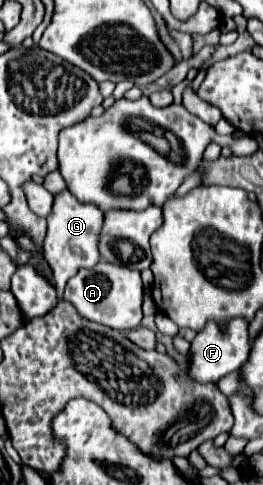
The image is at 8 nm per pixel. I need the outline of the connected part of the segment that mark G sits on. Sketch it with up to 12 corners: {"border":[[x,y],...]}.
{"border":[[54,195],[44,259],[58,300],[80,267],[100,261],[102,211]]}

